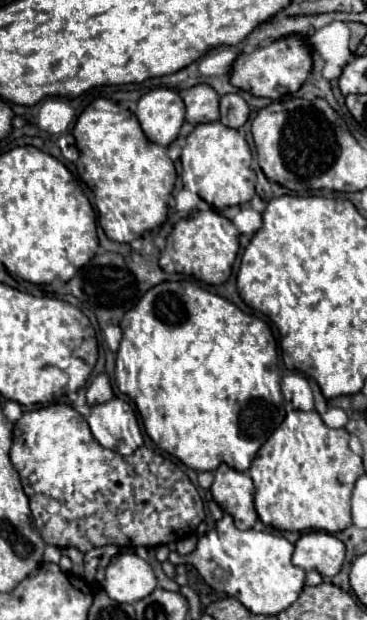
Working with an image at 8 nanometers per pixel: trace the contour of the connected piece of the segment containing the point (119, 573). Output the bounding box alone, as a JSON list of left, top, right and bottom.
[105,553,157,603]

